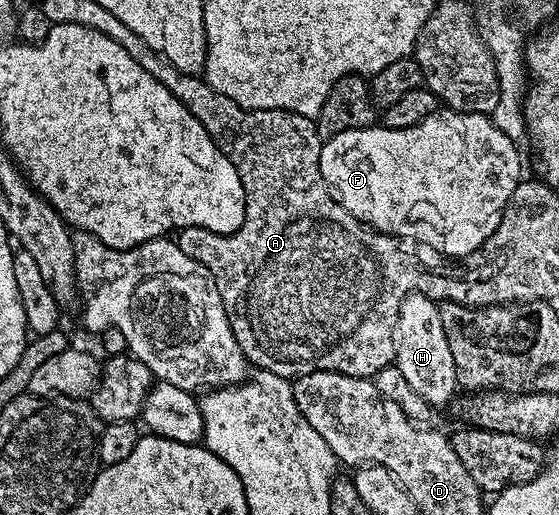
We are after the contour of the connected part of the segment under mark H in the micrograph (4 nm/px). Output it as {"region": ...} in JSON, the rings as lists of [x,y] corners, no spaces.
{"region":[[[413,291],[399,305],[399,325],[397,328],[397,345],[395,348],[395,366],[403,373],[408,384],[428,401],[429,406],[438,409],[444,403],[454,402],[453,394],[459,391],[455,357],[451,357],[451,345],[447,345],[447,333],[443,333],[443,321],[439,317],[439,306],[423,293]]]}

